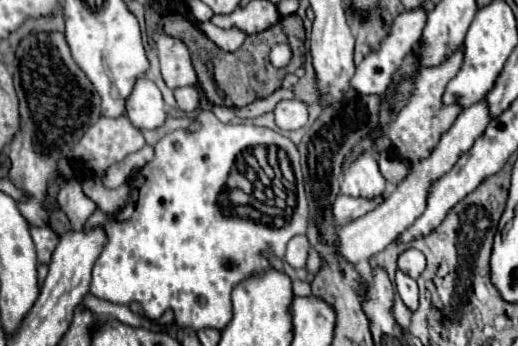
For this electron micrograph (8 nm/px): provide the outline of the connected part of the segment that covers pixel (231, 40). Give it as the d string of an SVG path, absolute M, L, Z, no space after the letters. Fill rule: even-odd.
M203 22L203 24L201 24L201 32L203 32L209 40L213 40L221 50L227 50L227 52L237 50L237 48L243 44L243 40L247 38L247 34L243 34L243 30L239 30L239 28L223 30L223 28L213 26L211 22Z

